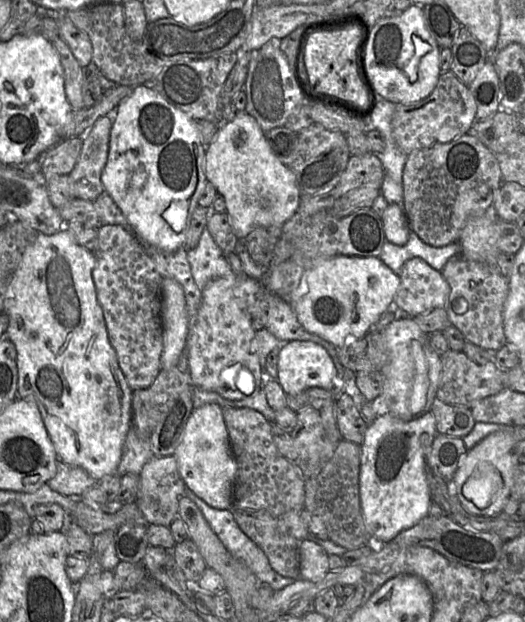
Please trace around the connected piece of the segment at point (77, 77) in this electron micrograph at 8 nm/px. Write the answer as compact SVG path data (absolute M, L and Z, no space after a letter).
M58 37L51 43L59 55L61 66L63 68L66 97L73 111L81 110L84 108L82 94L84 68L79 65L64 40Z

